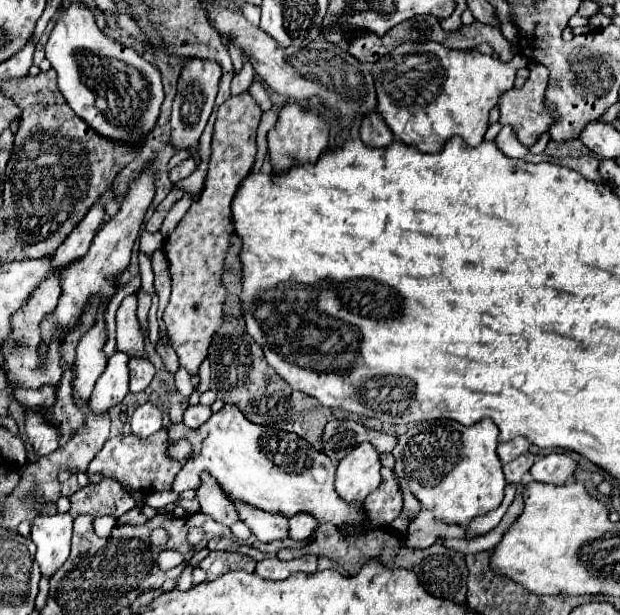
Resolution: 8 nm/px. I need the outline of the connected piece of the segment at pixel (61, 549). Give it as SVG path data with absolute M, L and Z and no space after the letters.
M52 514L52 516L36 516L32 520L32 540L38 546L36 562L44 576L52 576L70 554L70 538L72 538L72 516Z

